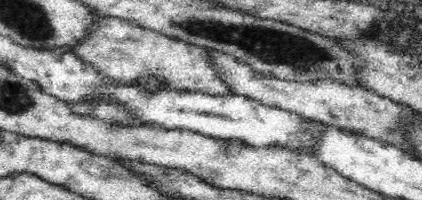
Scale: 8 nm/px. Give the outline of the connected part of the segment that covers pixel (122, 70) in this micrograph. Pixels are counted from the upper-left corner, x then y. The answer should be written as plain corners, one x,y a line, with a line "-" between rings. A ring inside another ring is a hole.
106,18
98,23
95,32
91,32
89,40
70,50
89,61
103,73
113,79
131,80
137,78
154,78
160,82
160,88
175,89
176,91
191,91
221,96
235,93
233,85
223,81
221,71
215,67
209,49
190,45
179,39
174,39
153,30
143,29
123,19

